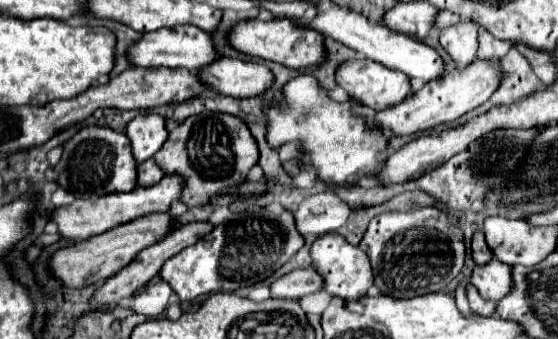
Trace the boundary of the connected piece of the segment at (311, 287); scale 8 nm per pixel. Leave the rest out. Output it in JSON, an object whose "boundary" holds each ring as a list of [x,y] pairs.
{"boundary":[[[314,268],[292,270],[290,274],[284,274],[270,284],[270,298],[298,300],[300,296],[320,292],[320,290],[322,290],[322,282]]]}

